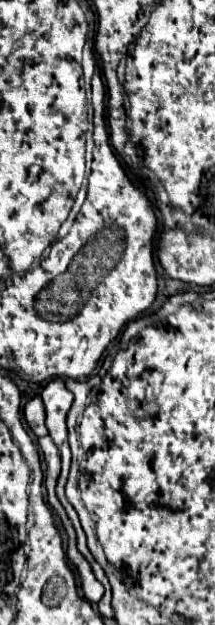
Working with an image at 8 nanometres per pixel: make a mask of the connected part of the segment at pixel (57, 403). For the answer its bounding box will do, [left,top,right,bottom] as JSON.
[41,378,73,486]

